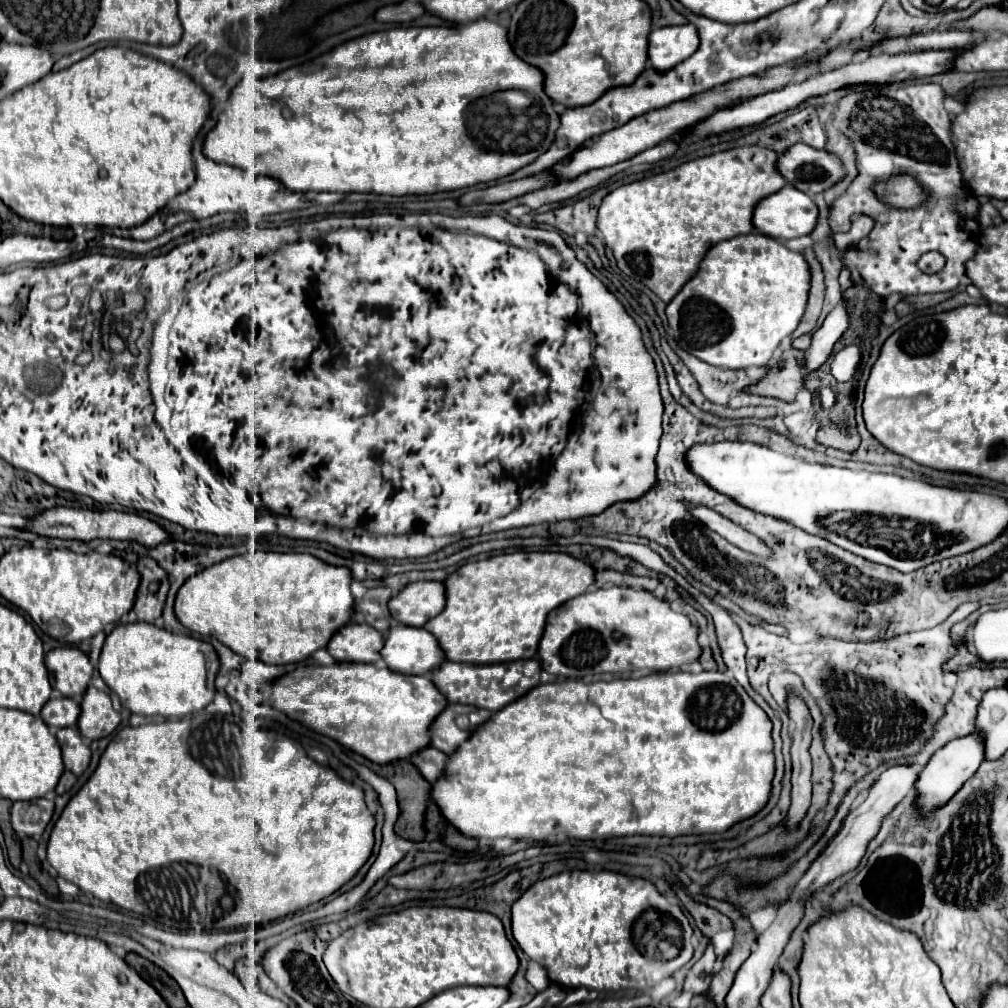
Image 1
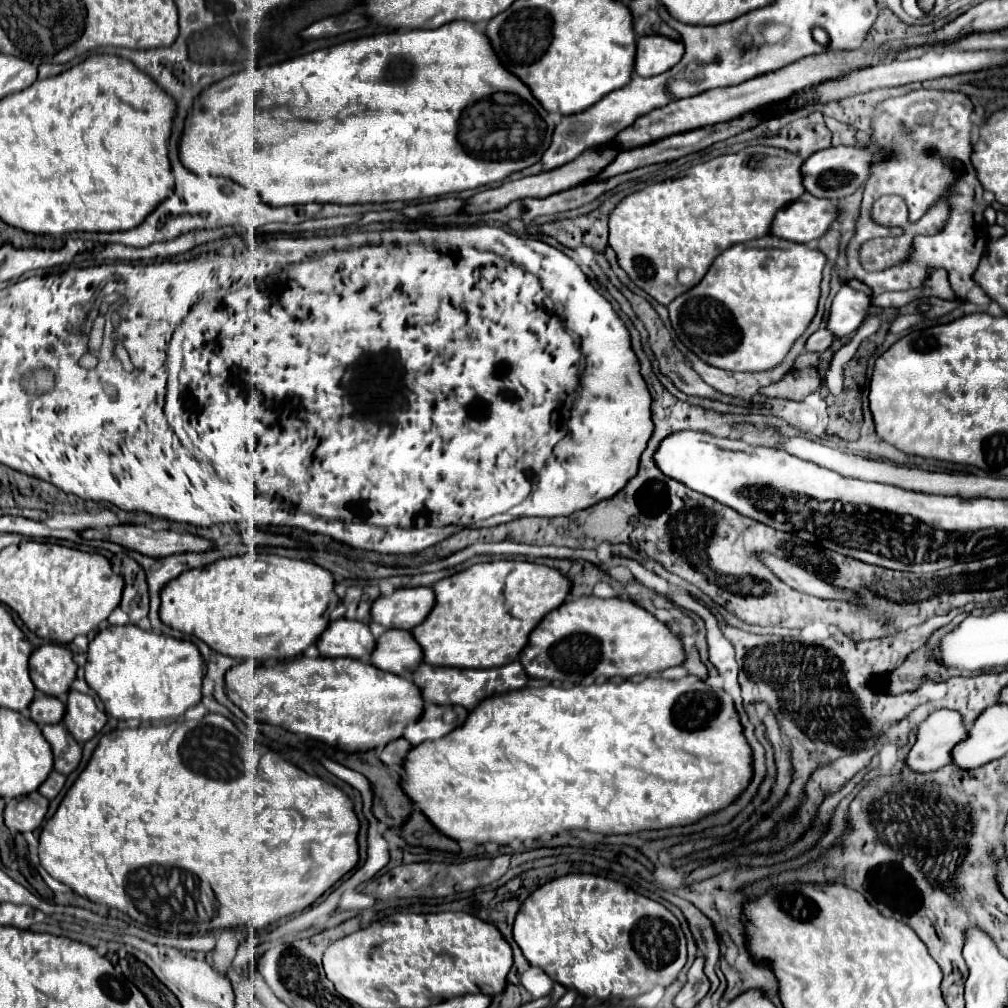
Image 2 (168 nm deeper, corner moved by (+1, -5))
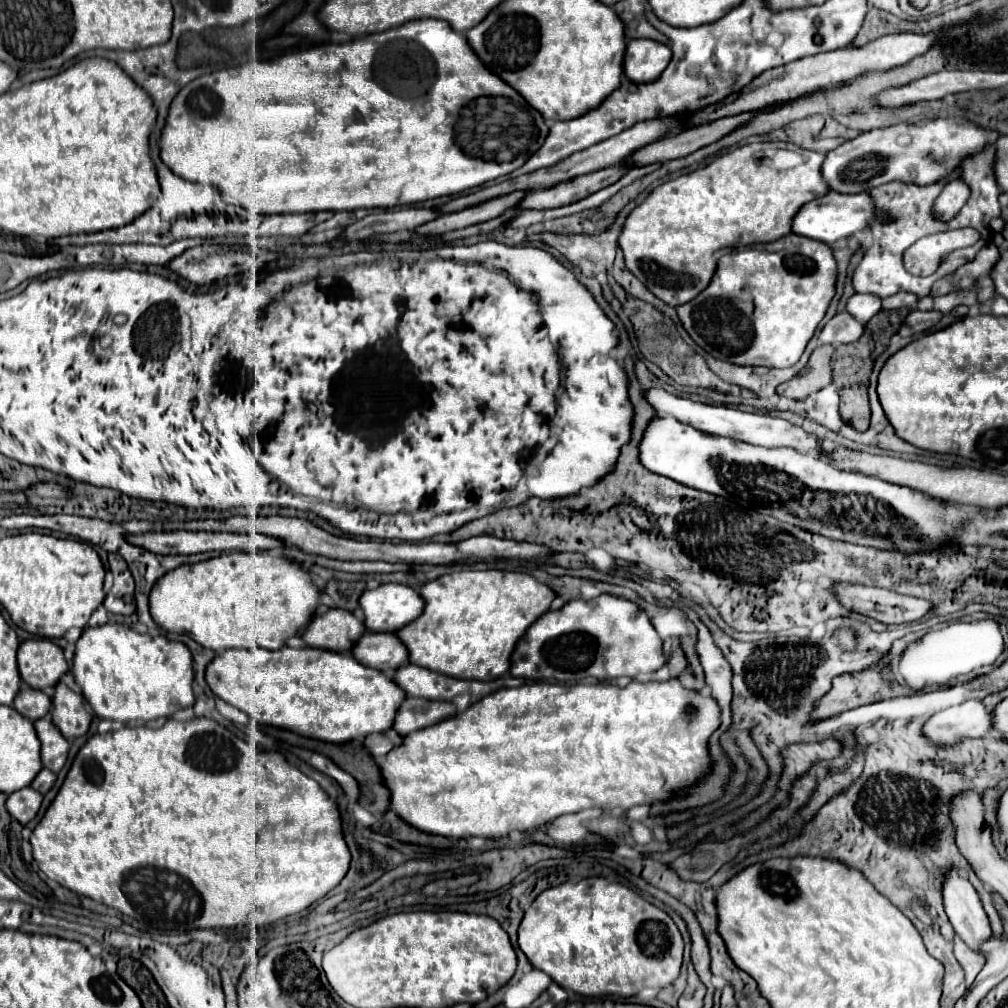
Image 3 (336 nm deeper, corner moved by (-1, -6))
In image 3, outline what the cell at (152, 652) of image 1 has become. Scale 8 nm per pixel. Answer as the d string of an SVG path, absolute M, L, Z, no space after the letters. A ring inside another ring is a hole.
M105 624L83 630L81 638L75 644L75 662L73 662L75 682L81 686L85 700L93 706L99 718L129 722L135 718L155 720L161 716L171 716L183 708L195 704L193 694L193 658L189 648L183 642L173 642L165 636L139 634L129 626Z

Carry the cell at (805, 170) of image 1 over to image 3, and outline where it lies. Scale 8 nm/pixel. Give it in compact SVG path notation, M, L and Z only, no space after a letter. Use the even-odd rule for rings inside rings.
M953 118L929 120L923 126L897 124L881 130L863 132L855 140L843 142L839 148L825 156L821 174L825 184L841 194L863 194L869 188L887 184L891 180L931 184L945 180L965 156L975 154L985 144L993 144L999 138L997 132L985 130L975 122L955 122Z

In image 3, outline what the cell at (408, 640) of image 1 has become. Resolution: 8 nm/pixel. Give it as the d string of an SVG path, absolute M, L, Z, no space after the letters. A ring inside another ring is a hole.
M367 632L351 654L361 664L377 668L387 676L393 676L395 670L409 660L409 650L395 632Z

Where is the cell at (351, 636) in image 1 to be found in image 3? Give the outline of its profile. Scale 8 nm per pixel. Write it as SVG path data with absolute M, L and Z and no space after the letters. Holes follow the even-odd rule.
M331 608L325 614L317 614L301 638L313 648L349 652L363 634L365 624L361 620L343 608Z

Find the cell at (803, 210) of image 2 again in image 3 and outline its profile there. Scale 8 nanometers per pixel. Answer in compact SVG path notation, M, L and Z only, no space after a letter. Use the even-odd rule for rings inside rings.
M827 192L821 198L815 198L803 206L793 222L791 232L799 236L807 236L813 240L821 240L825 244L833 244L839 238L847 238L863 228L867 228L875 218L875 210L871 204L871 198L867 194L839 194L839 192Z

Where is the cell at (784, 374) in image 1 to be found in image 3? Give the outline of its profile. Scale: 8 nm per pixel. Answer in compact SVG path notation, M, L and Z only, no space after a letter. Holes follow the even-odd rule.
M833 346L817 348L809 358L807 368L799 376L791 378L789 382L779 384L777 394L793 398L793 400L803 400L811 392L817 392L829 386L831 384L831 364L829 362L831 362L833 350L835 350Z

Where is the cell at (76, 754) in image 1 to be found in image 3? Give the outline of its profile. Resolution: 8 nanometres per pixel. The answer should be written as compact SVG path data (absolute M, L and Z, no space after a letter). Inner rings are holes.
M49 714L45 718L41 718L41 720L35 722L35 730L37 730L37 736L41 740L43 766L49 768L49 770L53 770L53 772L61 772L61 768L67 762L69 742L55 728L55 724L51 722L51 716Z

